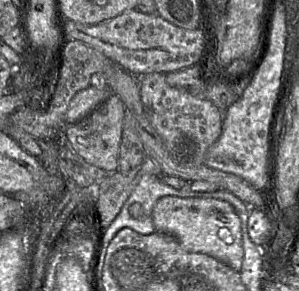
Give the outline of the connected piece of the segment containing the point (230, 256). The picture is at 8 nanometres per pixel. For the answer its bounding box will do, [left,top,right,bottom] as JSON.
[152,196,244,272]

